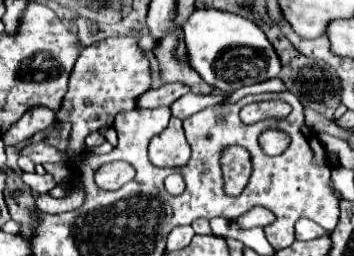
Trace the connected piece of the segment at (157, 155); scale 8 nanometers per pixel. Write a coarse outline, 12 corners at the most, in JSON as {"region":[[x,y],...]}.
{"region":[[182,120],[152,138],[150,160],[178,168],[190,160]]}

